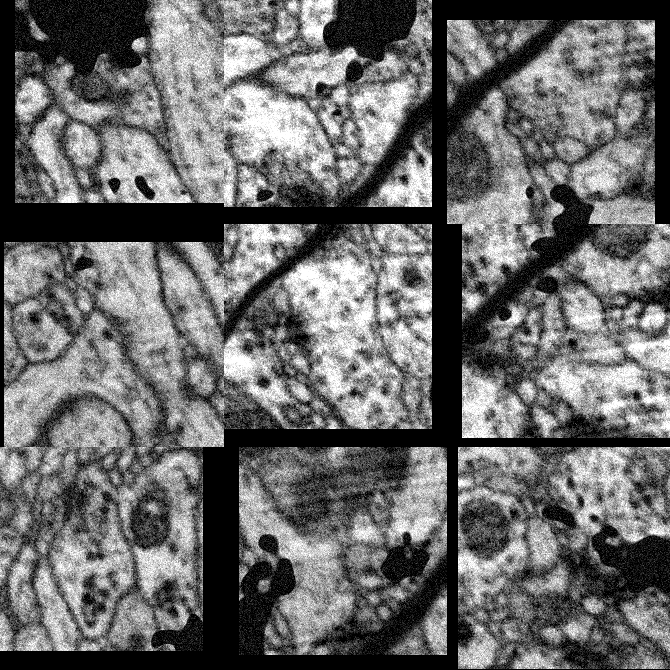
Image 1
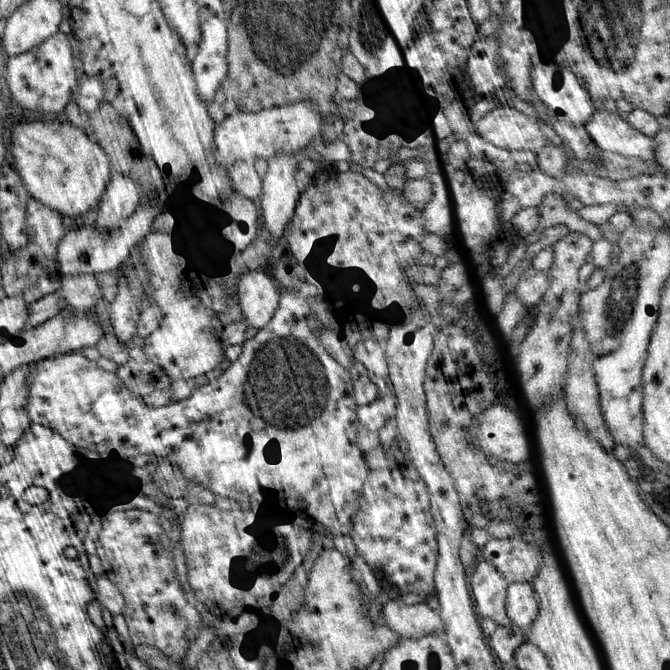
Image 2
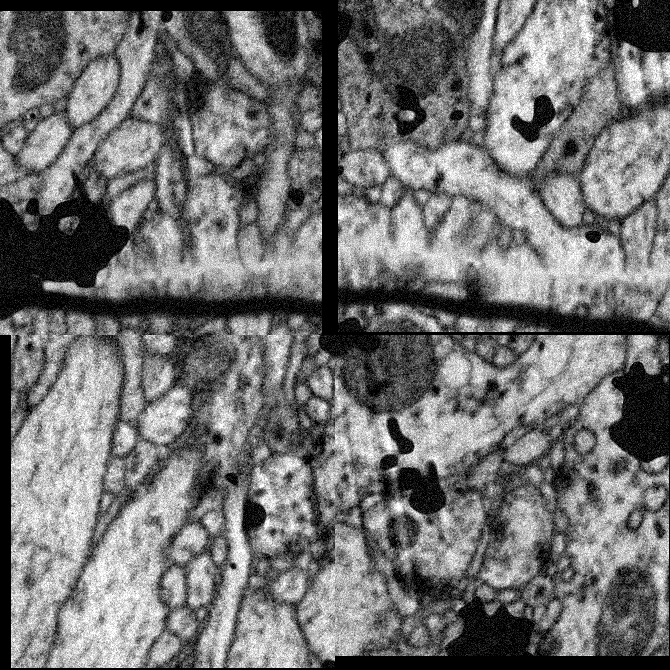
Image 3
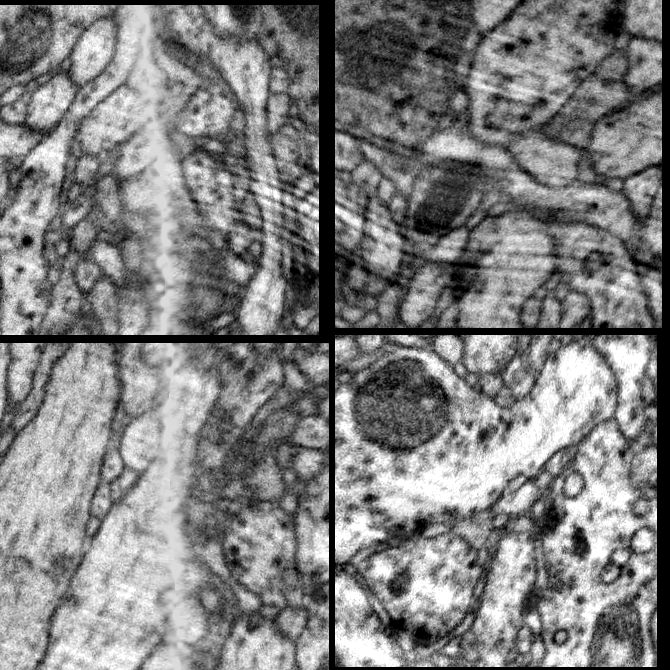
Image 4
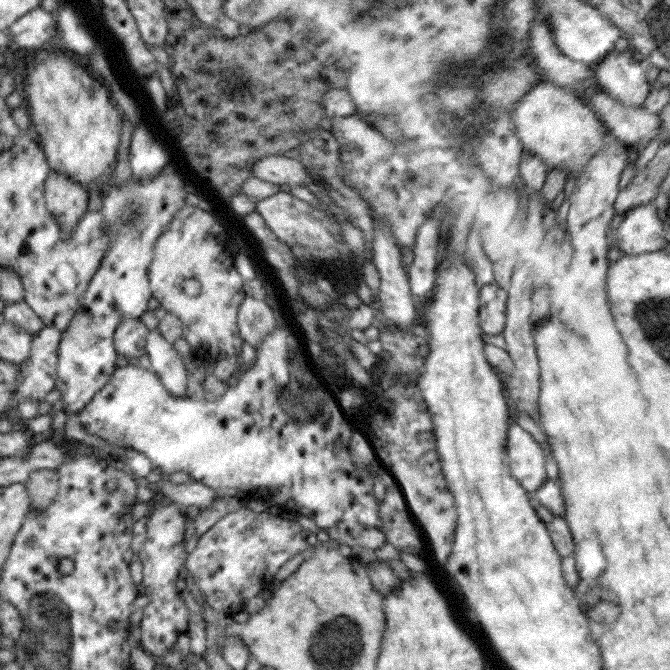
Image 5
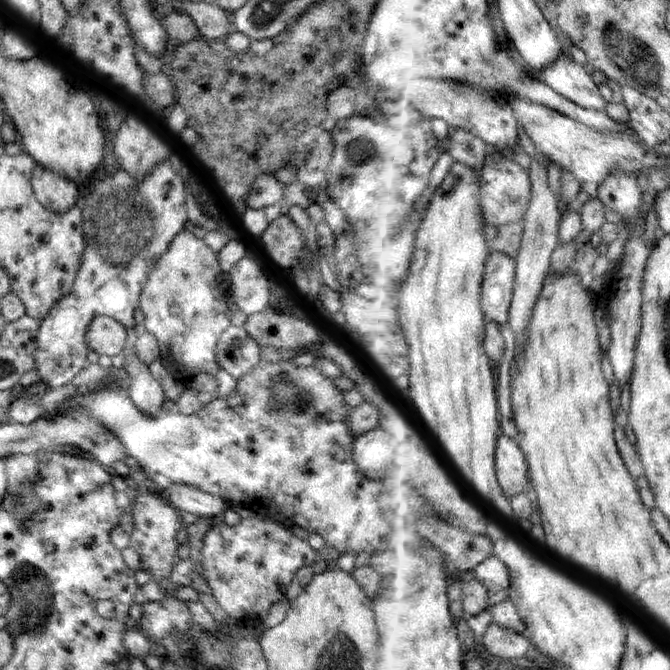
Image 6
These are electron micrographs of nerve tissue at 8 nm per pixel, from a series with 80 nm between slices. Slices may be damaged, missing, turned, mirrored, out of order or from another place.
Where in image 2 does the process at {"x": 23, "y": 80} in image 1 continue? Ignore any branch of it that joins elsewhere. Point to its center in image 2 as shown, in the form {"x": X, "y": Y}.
{"x": 490, "y": 590}

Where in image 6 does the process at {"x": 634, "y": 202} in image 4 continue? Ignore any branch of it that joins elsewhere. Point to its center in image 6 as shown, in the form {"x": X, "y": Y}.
{"x": 54, "y": 192}

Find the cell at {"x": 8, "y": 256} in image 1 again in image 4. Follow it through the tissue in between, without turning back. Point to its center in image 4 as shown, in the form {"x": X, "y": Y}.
{"x": 649, "y": 13}

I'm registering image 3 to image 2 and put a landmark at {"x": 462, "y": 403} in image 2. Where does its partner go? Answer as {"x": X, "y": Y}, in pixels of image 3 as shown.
{"x": 221, "y": 383}

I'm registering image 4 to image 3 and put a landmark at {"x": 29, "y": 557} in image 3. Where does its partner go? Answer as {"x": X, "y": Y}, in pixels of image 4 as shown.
{"x": 16, "y": 569}

